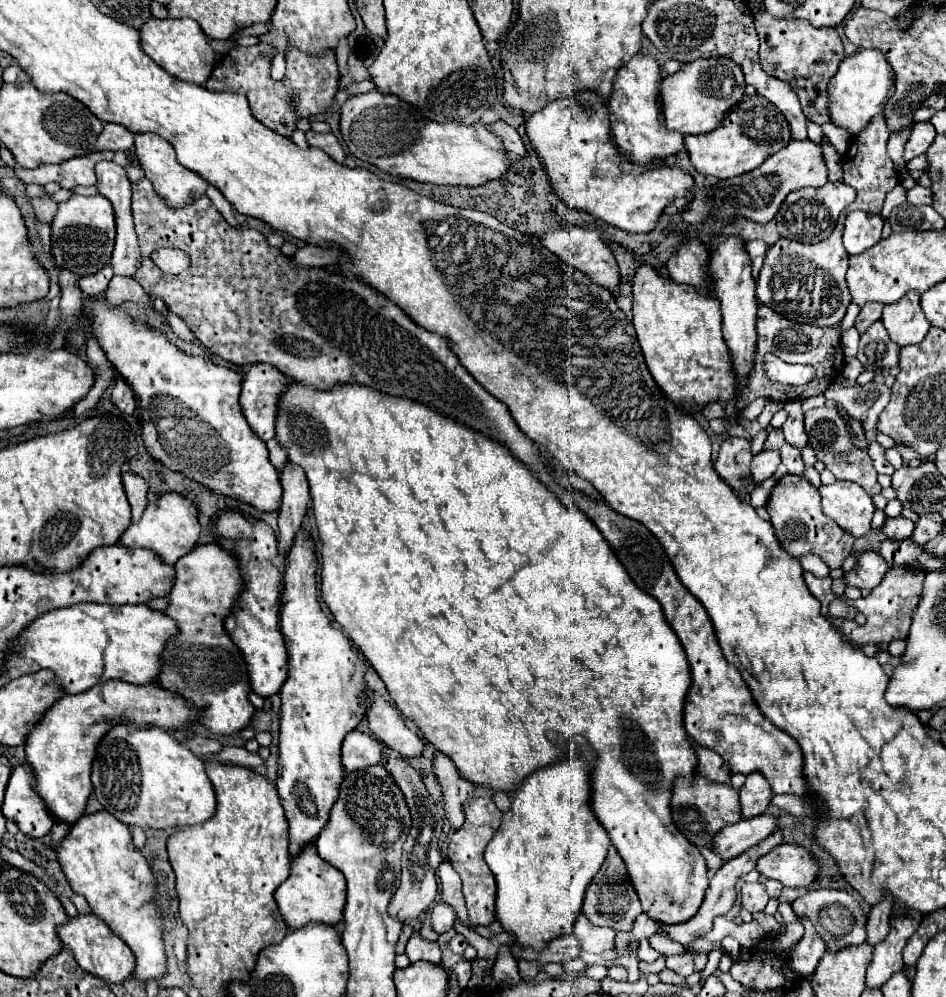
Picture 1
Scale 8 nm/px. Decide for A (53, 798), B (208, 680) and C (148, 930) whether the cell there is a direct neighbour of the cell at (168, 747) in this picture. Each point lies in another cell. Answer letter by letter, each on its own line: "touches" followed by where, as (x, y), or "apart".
A: touches (110, 730)
B: apart
C: touches (117, 818)

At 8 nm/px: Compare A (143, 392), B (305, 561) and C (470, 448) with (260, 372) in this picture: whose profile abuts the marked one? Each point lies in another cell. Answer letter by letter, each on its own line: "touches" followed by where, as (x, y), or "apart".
A: touches (243, 413)
B: apart
C: touches (276, 407)

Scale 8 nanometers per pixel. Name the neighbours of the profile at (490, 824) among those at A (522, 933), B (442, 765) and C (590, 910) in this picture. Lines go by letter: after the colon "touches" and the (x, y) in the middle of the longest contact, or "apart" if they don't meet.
A: touches (490, 868)
B: touches (463, 813)
C: apart

